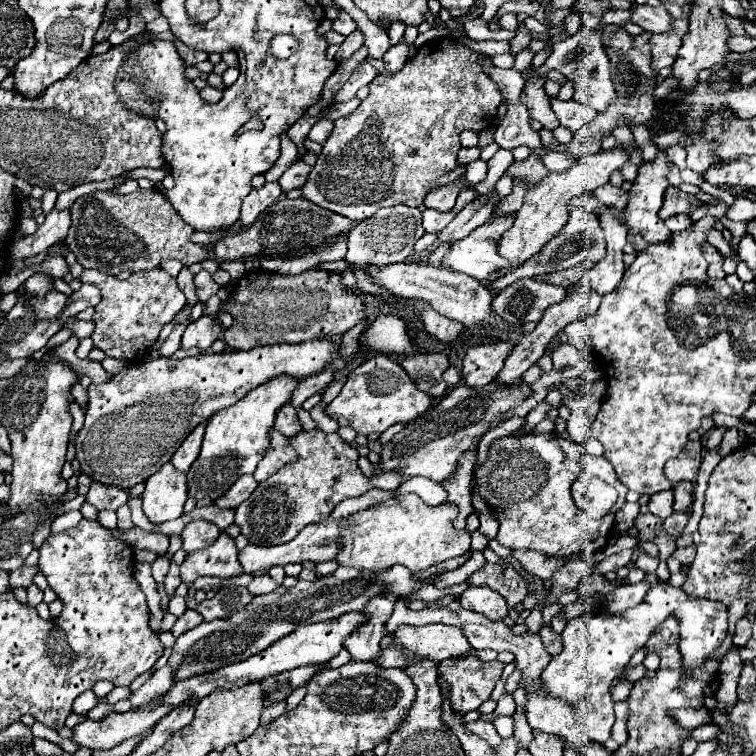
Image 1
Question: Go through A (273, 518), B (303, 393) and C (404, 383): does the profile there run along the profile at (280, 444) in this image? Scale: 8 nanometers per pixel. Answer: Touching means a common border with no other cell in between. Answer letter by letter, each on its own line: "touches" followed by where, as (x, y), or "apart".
A: touches (285, 463)
B: apart
C: apart

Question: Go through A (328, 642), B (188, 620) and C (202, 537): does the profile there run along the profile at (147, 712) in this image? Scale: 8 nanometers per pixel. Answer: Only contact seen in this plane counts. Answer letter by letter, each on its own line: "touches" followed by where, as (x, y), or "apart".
A: touches (168, 701)
B: apart
C: apart

